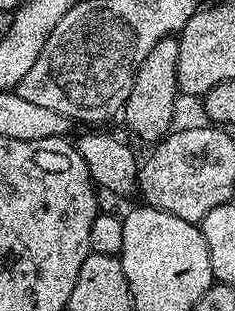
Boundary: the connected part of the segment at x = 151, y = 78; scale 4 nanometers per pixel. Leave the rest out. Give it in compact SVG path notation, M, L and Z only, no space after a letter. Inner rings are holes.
M173 35L165 36L152 51L148 58L140 62L140 70L134 79L132 94L128 94L124 117L130 132L139 136L146 146L153 146L171 131L170 123L174 120L174 99L179 99L178 91L178 59L180 58L180 46Z

